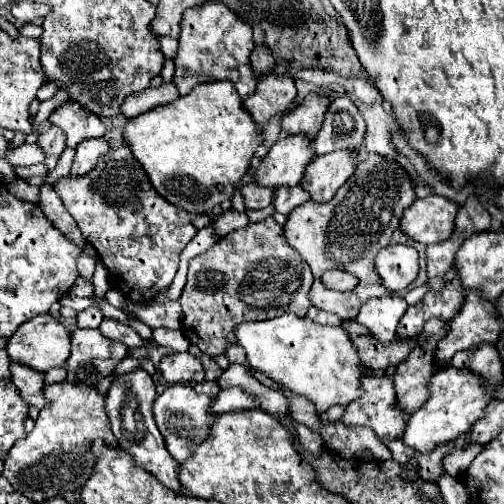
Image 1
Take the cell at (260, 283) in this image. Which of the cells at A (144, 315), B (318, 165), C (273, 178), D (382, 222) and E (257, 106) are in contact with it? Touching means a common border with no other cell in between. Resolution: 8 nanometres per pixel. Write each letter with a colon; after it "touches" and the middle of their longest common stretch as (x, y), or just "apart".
A: touches (182, 314)
B: apart
C: apart
D: touches (304, 261)
E: apart

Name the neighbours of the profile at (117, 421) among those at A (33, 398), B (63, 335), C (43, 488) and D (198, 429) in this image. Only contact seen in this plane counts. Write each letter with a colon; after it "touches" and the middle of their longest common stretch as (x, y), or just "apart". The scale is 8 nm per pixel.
A: apart
B: apart
C: touches (109, 420)
D: touches (162, 434)

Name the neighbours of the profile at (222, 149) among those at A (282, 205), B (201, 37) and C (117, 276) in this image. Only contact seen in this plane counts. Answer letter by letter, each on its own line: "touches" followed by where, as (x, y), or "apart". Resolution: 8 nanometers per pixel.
A: apart
B: touches (215, 81)
C: touches (153, 185)

